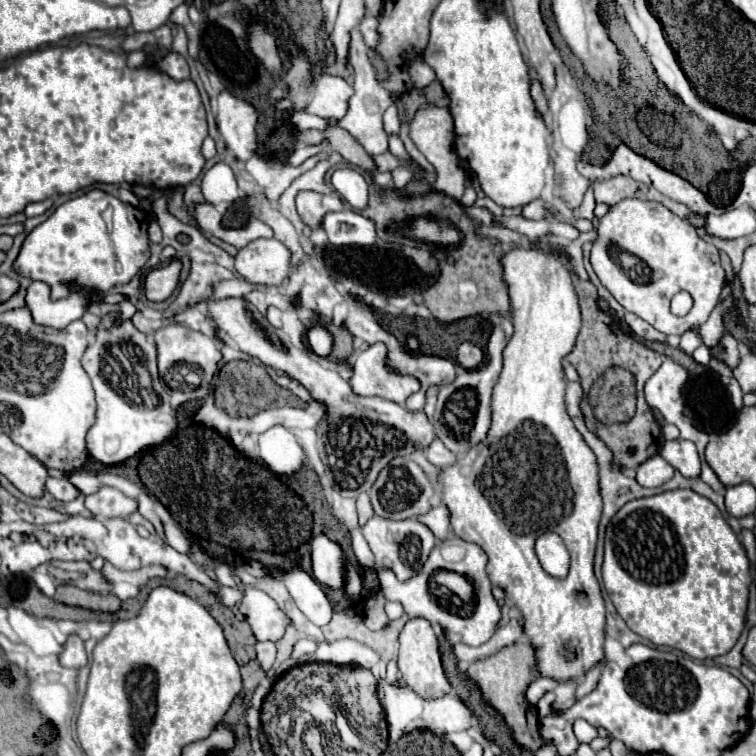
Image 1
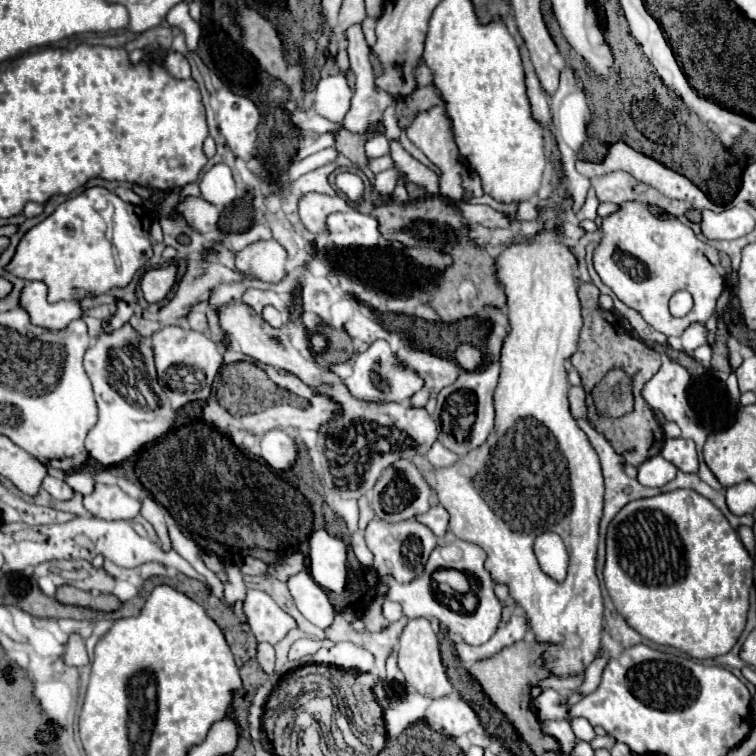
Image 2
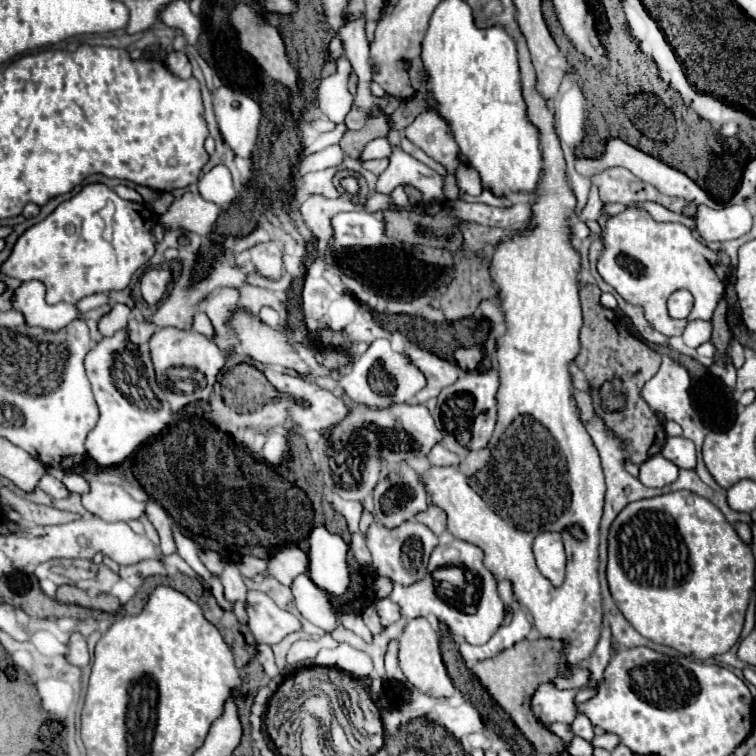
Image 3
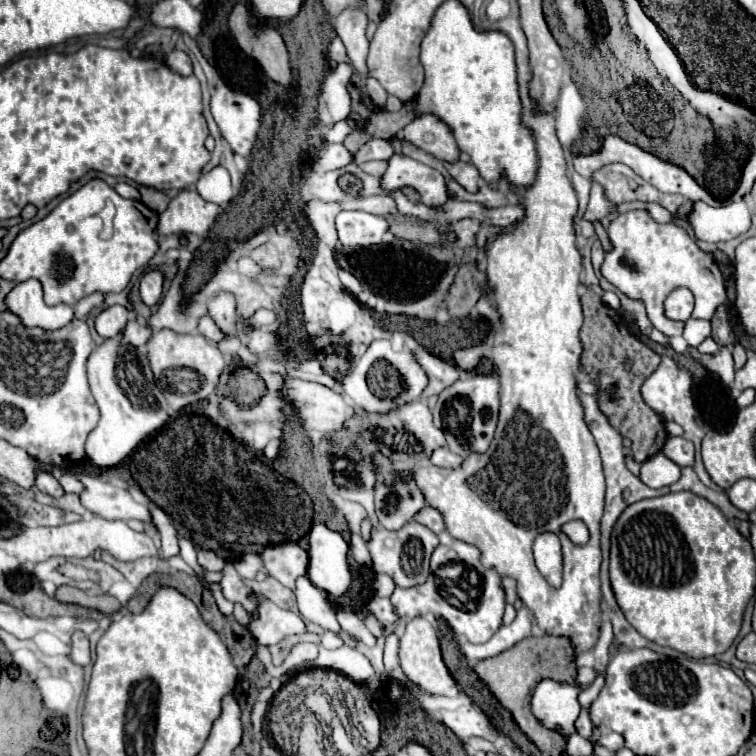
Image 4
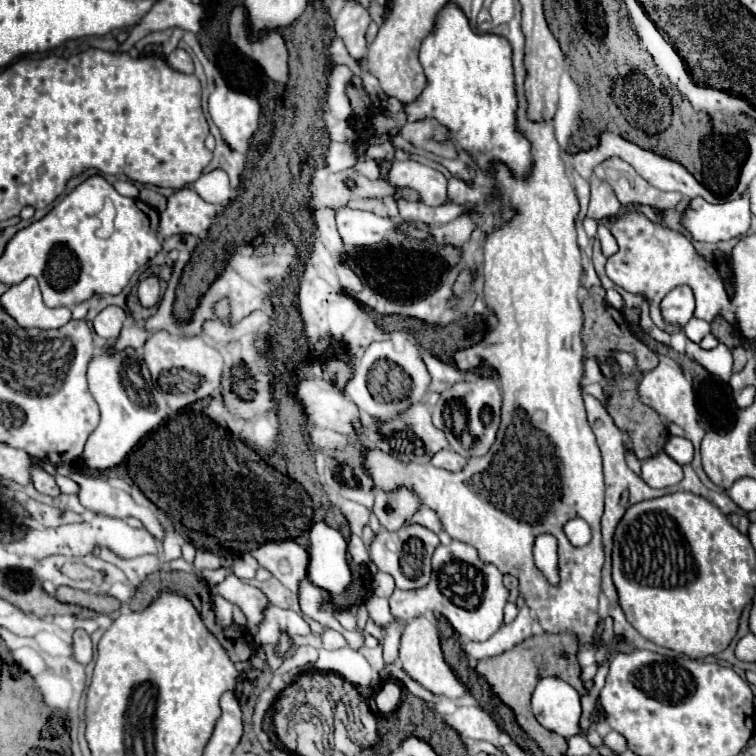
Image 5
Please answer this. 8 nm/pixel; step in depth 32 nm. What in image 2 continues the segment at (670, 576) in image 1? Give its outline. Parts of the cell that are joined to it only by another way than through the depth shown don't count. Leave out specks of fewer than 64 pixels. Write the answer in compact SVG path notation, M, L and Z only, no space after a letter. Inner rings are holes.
M672 490L672 492L664 492L664 494L658 494L658 496L652 496L652 498L632 500L614 516L612 524L608 526L604 582L606 582L608 594L612 594L612 602L616 604L616 610L624 616L624 620L628 620L630 628L640 632L640 636L644 636L644 638L648 638L648 640L652 640L654 644L660 644L660 646L672 646L672 648L676 648L680 652L686 652L688 656L692 656L696 660L716 658L720 654L726 654L738 642L738 638L740 638L740 634L744 630L744 624L746 624L748 592L750 592L750 586L754 582L752 568L754 568L754 560L750 558L748 550L744 548L744 544L740 542L738 534L728 524L724 514L708 498L696 494L694 490Z

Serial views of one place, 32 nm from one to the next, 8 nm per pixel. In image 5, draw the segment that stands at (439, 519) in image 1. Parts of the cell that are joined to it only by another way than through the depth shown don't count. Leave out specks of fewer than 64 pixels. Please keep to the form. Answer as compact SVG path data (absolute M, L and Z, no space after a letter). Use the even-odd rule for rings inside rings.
M420 508L408 522L414 522L414 524L420 524L420 526L424 526L424 528L428 528L428 530L432 530L432 532L440 532L442 528L440 528L440 520L438 520L438 516L436 516L436 512L432 512L430 508Z

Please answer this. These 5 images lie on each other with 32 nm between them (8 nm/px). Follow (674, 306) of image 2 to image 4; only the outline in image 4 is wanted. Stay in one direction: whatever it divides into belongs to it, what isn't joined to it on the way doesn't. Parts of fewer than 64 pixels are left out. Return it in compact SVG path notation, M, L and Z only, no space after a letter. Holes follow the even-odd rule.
M678 288L666 298L666 316L672 320L686 322L694 308L694 296L688 288Z

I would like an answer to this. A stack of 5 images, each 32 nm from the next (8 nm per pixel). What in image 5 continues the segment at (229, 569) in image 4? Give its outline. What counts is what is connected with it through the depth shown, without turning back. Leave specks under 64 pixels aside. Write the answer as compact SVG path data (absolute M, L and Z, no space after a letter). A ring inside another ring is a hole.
M228 574L224 578L224 582L216 584L212 588L212 594L222 594L228 602L238 604L242 608L242 612L246 614L246 618L248 618L248 626L246 628L250 632L254 632L256 626L260 624L262 610L268 604L266 596L258 588L254 588L250 584L244 584L236 574Z

